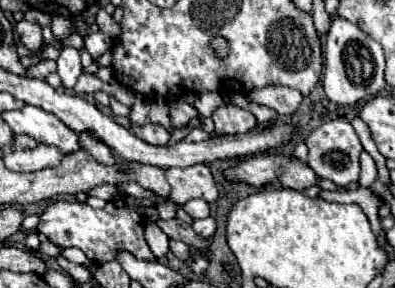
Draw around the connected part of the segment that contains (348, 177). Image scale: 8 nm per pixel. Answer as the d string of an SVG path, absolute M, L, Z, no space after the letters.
M327 121L309 133L305 143L309 147L307 163L313 167L313 171L317 171L317 175L331 179L335 185L349 185L353 181L359 181L359 155L363 151L363 145L349 121Z

